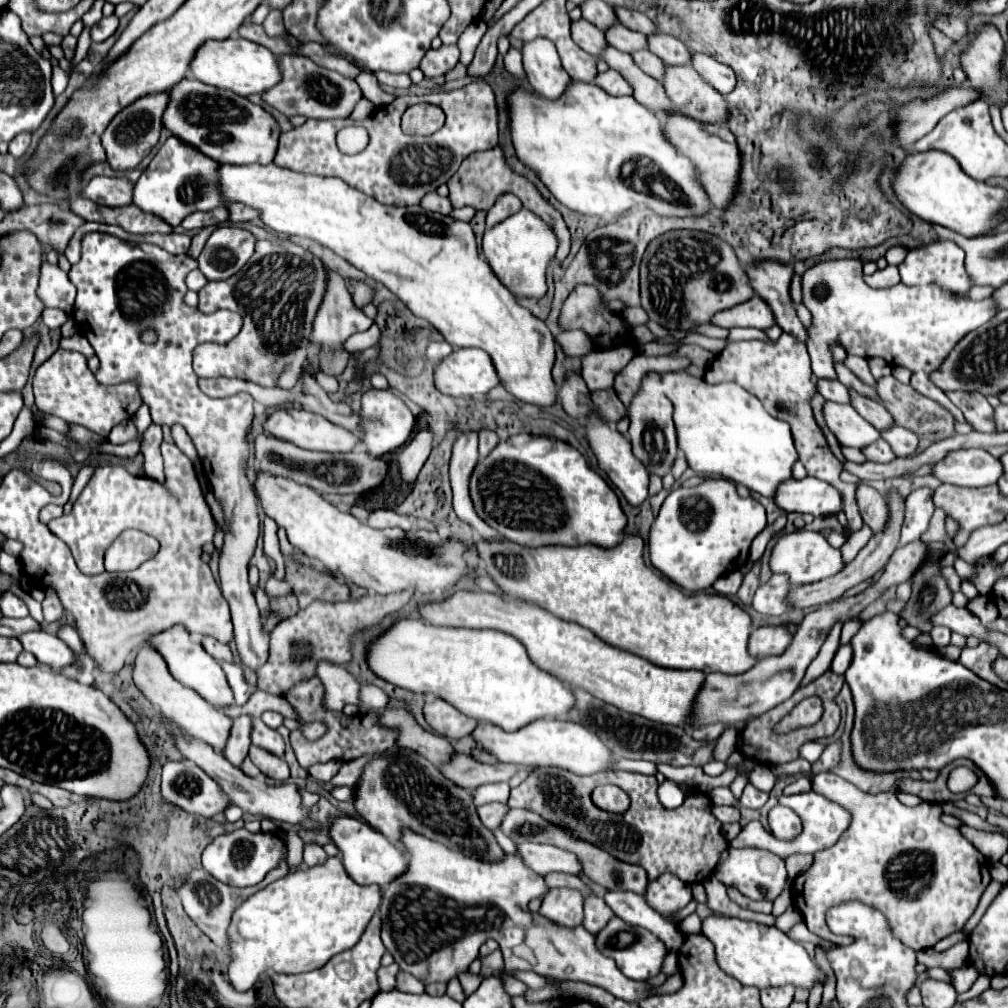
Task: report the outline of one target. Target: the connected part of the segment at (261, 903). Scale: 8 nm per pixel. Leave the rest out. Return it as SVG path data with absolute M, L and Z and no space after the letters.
M328 857L322 865L316 865L312 869L302 869L294 873L290 871L286 877L274 881L262 891L256 891L236 909L232 917L232 927L228 931L232 957L228 969L230 983L236 991L248 991L256 983L260 973L306 973L324 967L334 955L352 949L360 941L366 925L380 905L380 897L382 895L378 885L362 887L354 883L344 871L338 857Z

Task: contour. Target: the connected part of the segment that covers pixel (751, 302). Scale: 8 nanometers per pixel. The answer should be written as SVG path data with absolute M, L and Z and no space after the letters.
M754 295L752 299L748 299L740 305L718 311L712 317L712 325L724 327L724 329L732 329L732 327L766 329L766 327L774 325L774 319L772 319L772 311L766 307L766 303L762 299L758 299L758 295Z

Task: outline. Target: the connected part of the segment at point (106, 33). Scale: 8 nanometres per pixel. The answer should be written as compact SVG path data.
M116 15L102 17L102 19L90 29L90 37L92 37L92 41L100 43L100 41L106 41L116 29L118 29L118 17L116 17Z

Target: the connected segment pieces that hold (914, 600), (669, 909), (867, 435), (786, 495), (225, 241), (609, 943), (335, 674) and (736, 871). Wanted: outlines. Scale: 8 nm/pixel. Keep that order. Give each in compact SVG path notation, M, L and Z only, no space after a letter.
M930 543L930 561L920 567L914 575L912 583L912 597L908 599L904 611L900 613L906 623L914 623L920 633L932 631L932 615L950 605L952 591L948 589L946 581L940 577L938 557L946 551L942 543Z
M664 873L648 883L644 899L666 921L676 923L674 913L678 913L692 901L692 891L690 891L690 885L680 881L676 875Z
M826 401L822 405L822 413L828 429L836 435L840 445L862 449L880 437L880 433L860 417L852 405Z
M814 477L786 479L778 485L774 503L786 513L810 513L814 517L834 515L842 509L838 491Z
M224 225L206 241L198 257L198 267L210 281L228 279L244 267L244 263L252 257L254 247L256 237L250 231Z
M612 917L608 921L608 925L600 929L600 933L596 933L596 947L606 957L614 959L616 967L628 979L636 979L636 981L658 975L662 961L664 961L664 955L666 955L666 947L664 947L664 943L660 943L660 939L656 939L656 935L652 935L650 931L644 931L642 927L632 927L616 917Z
M320 661L316 667L316 677L324 683L326 687L326 705L332 707L334 711L340 711L346 703L358 705L358 681L354 675L350 675L344 667L330 663L330 661Z
M728 847L720 857L720 863L714 871L714 877L718 881L722 881L724 885L738 887L738 891L742 895L746 895L754 901L762 901L762 899L774 901L782 893L782 889L786 887L784 861L778 855L764 851L764 849L732 849L732 847Z

